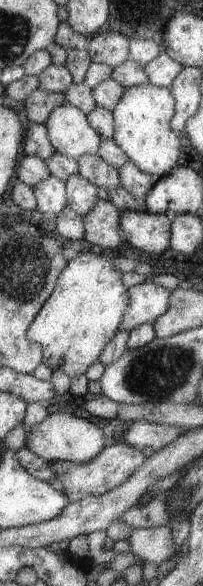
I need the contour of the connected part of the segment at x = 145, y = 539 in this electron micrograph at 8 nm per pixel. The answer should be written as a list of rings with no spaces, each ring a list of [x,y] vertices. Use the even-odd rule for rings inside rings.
[[[168,524],[149,529],[134,528],[128,540],[135,557],[158,565],[176,556],[178,548],[178,540]]]

